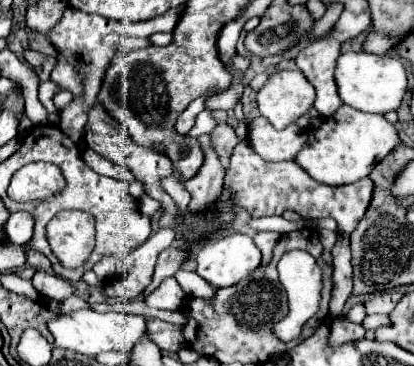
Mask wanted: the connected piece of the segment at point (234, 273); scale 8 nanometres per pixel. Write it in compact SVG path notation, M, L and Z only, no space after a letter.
M233 233L211 239L195 253L197 275L213 287L229 287L249 275L261 263L261 251L249 235Z

